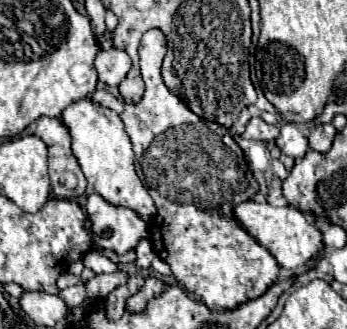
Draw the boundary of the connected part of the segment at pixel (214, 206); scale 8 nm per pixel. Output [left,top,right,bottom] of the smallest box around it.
[91,28,279,310]

